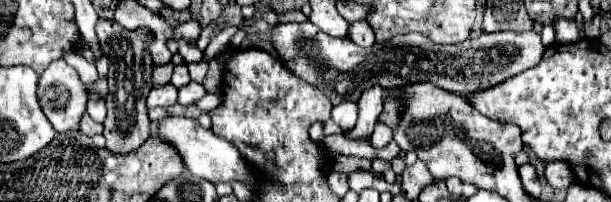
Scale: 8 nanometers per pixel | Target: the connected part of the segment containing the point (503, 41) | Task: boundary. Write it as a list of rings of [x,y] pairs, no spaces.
[[[285,22],[273,28],[271,42],[281,62],[299,78],[319,88],[331,102],[357,102],[359,96],[379,84],[383,90],[409,86],[415,82],[433,82],[439,88],[475,94],[505,82],[507,78],[535,68],[543,56],[541,36],[537,32],[495,32],[473,34],[469,40],[453,46],[441,46],[421,34],[403,34],[387,42],[361,48],[349,38],[333,38],[313,22]]]

